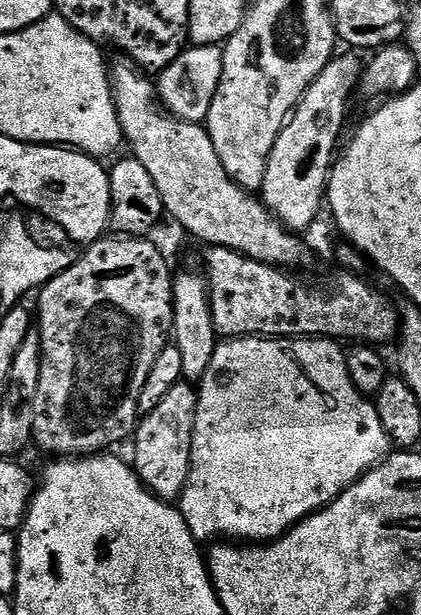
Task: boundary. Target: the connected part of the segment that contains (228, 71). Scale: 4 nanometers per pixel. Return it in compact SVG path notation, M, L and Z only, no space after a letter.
M316 36L316 44L298 44L298 52L294 52L294 46L292 46L292 40L288 38L280 38L280 58L258 58L258 56L246 56L246 48L238 46L236 42L223 43L222 49L224 52L224 63L222 64L222 80L218 84L218 92L214 96L214 104L210 104L210 112L206 119L206 129L210 140L214 144L214 152L218 152L218 160L222 160L222 168L226 168L226 172L230 177L236 181L242 189L249 192L260 192L264 189L264 181L266 180L266 168L268 167L268 159L264 154L269 157L274 152L274 144L278 140L278 136L284 130L284 123L288 121L292 116L292 111L296 109L296 106L302 100L302 96L310 88L310 84L316 79L318 75L324 71L329 62L333 61L334 55L332 54L338 47L337 36Z

